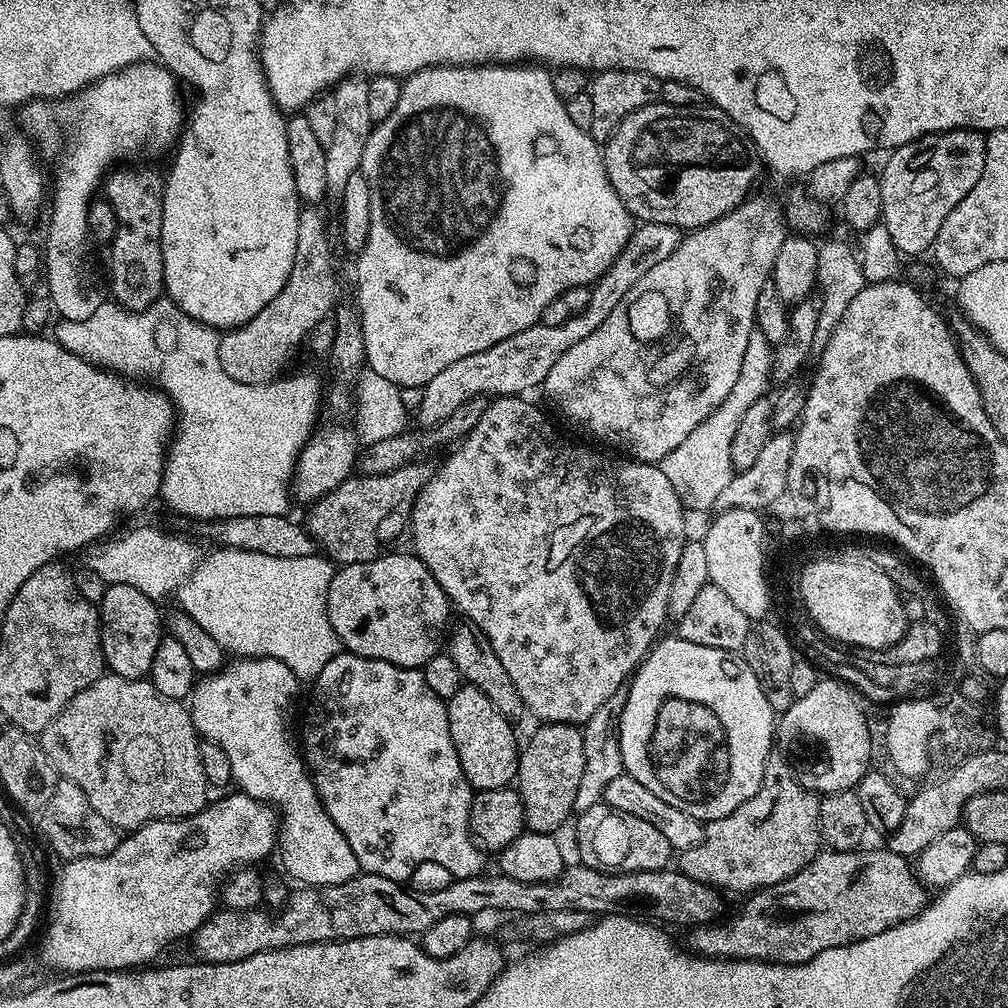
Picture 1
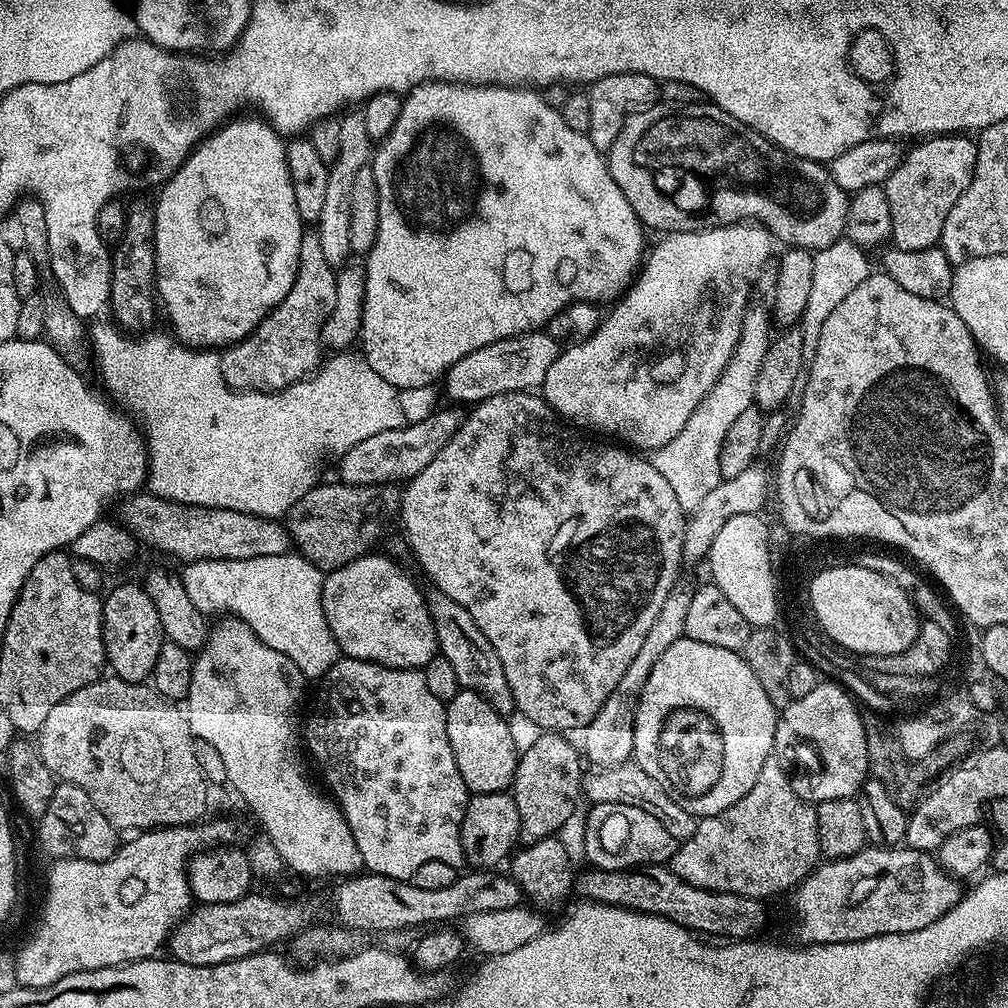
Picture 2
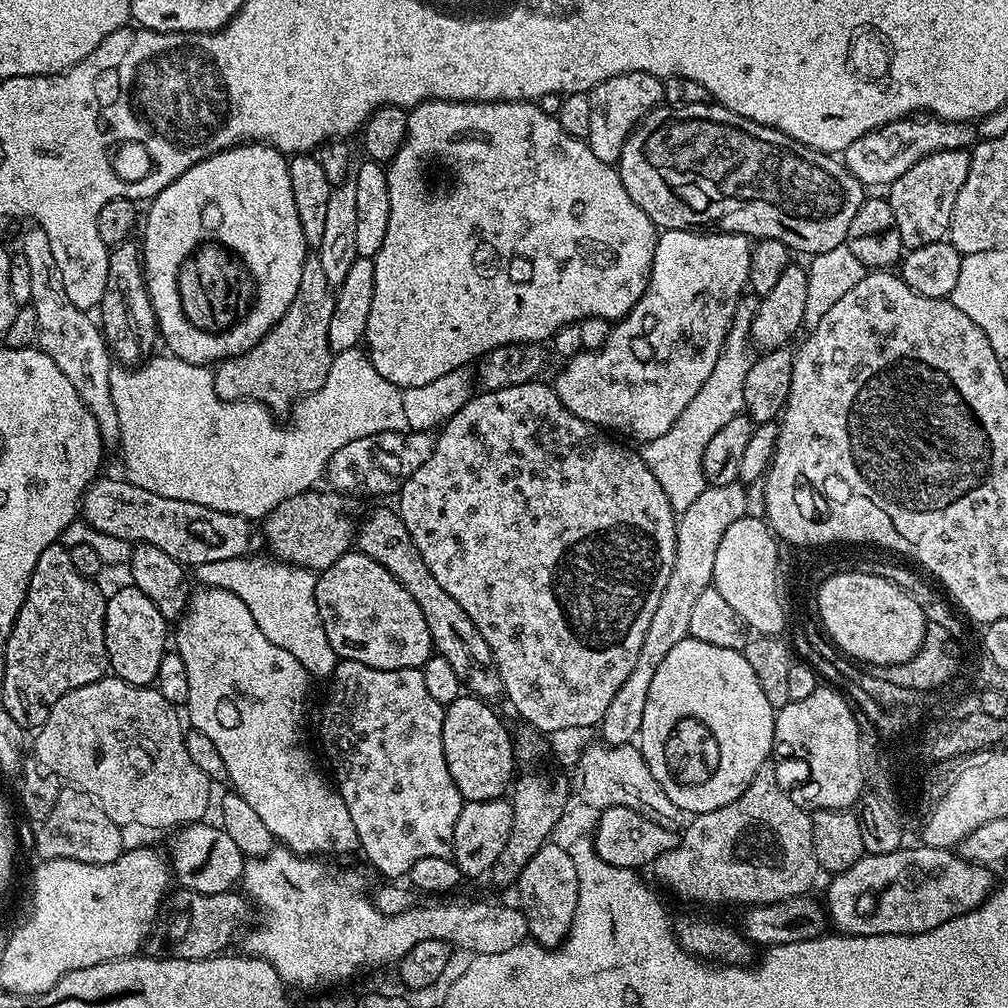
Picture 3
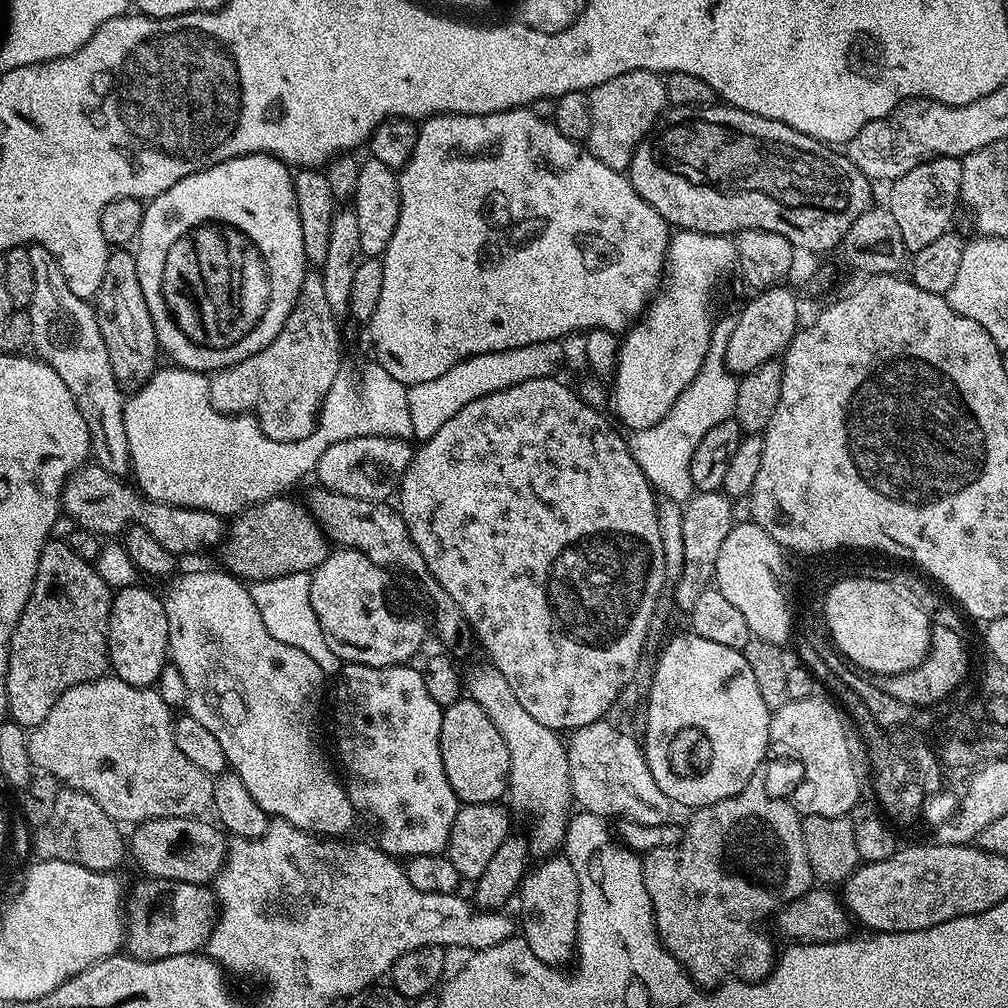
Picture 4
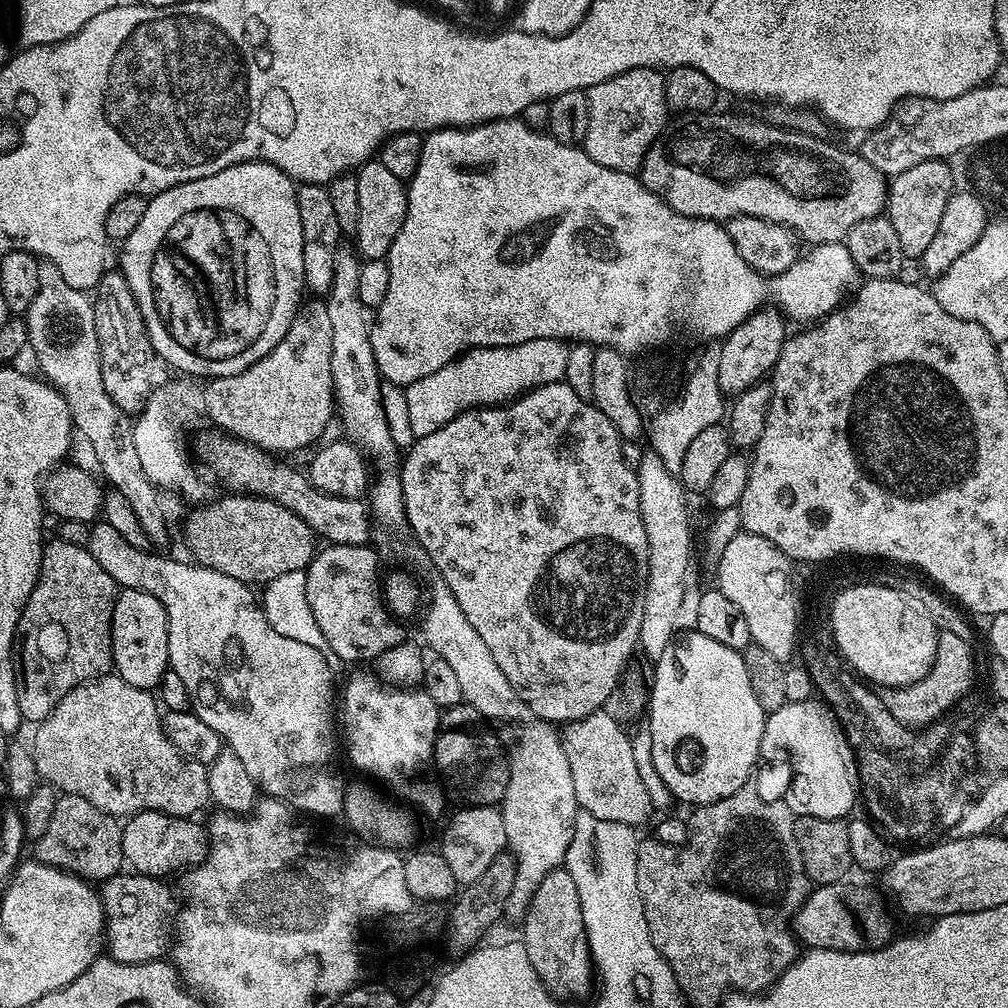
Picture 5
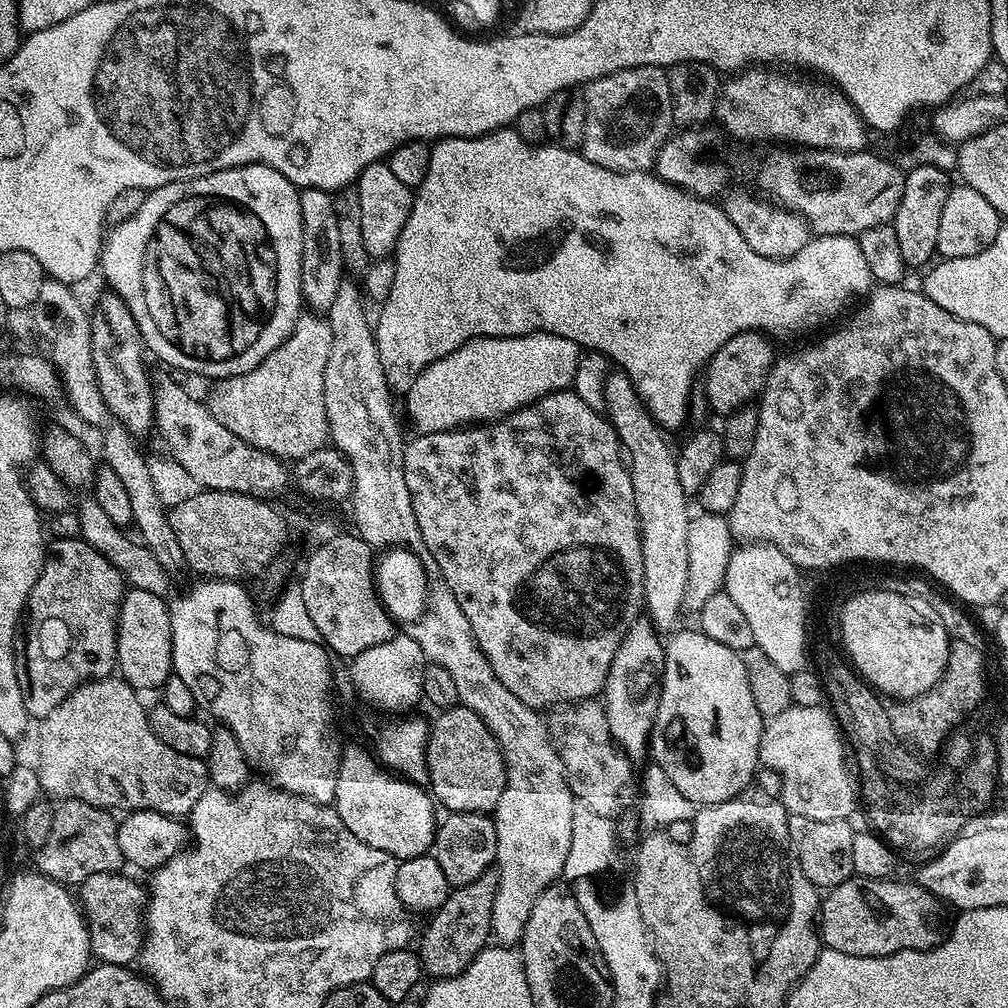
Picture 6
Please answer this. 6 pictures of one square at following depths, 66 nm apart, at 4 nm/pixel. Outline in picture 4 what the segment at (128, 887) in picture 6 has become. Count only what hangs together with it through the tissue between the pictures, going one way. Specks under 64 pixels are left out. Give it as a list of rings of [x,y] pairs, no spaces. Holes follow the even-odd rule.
[[[144,878],[136,893],[126,900],[126,952],[135,960],[161,960],[175,956],[190,956],[199,953],[207,945],[212,927],[216,925],[218,905],[216,893],[211,887],[177,880]]]

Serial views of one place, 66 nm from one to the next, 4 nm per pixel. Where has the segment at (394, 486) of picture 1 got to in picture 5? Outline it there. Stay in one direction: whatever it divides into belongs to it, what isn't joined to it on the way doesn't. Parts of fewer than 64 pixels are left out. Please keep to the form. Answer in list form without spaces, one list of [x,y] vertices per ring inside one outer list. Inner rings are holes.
[[[229,495],[194,509],[185,518],[184,540],[195,563],[249,586],[263,586],[290,570],[307,569],[318,551],[318,536],[302,518],[266,497]]]

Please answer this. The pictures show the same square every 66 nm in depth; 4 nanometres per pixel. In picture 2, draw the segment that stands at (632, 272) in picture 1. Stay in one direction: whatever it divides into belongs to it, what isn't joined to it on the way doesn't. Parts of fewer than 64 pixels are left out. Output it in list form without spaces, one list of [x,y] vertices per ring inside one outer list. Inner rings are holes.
[[[548,331],[523,332],[521,336],[490,342],[490,346],[482,346],[482,350],[466,354],[466,358],[458,358],[458,362],[454,362],[454,366],[444,373],[442,385],[448,391],[448,400],[461,406],[481,404],[486,398],[494,398],[494,394],[530,392],[543,385],[546,370],[554,366],[561,351],[561,341],[552,337]]]

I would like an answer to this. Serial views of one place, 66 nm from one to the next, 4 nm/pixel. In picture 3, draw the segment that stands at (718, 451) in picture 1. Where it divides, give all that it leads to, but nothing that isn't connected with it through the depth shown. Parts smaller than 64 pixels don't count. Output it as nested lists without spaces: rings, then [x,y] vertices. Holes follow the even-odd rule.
[[[748,290],[740,297],[738,306],[734,310],[734,318],[730,330],[726,334],[726,342],[722,346],[722,354],[718,354],[718,362],[714,362],[714,370],[710,370],[710,378],[702,382],[702,390],[694,394],[690,406],[678,414],[678,422],[662,434],[662,438],[647,441],[639,449],[639,454],[650,466],[650,474],[662,482],[666,494],[672,503],[672,509],[678,514],[694,503],[698,494],[706,486],[704,471],[702,470],[702,456],[706,454],[706,446],[710,438],[730,422],[730,418],[744,412],[744,391],[746,390],[746,374],[750,370],[754,359],[754,345],[752,343],[752,323],[754,314],[758,310],[761,297]]]

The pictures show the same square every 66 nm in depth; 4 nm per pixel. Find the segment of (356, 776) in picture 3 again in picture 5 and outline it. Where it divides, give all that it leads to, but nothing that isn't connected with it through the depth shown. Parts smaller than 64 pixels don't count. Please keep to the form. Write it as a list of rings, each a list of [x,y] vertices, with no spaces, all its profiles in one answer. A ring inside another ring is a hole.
[[[356,672],[348,680],[344,693],[338,696],[338,720],[344,723],[342,748],[348,751],[348,760],[360,772],[365,772],[373,781],[381,780],[396,792],[408,796],[409,805],[417,804],[428,816],[436,816],[444,808],[445,789],[432,780],[423,780],[420,772],[433,767],[436,758],[436,735],[440,732],[441,708],[416,686],[393,686],[382,682],[379,675]]]

